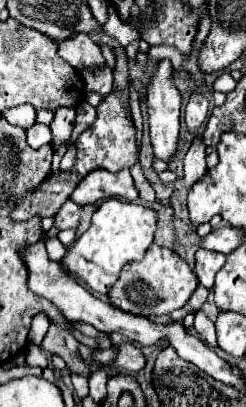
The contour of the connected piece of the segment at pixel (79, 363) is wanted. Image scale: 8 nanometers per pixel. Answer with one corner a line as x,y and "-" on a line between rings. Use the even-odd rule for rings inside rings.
49,325
49,331
41,343
41,347
49,353
57,353
65,359
67,367
71,367
69,371
71,373
77,373
77,375
85,375
85,377
91,377
91,367
83,361
83,357
79,355
79,341
73,337
71,331
65,331
65,329
59,329
57,325

